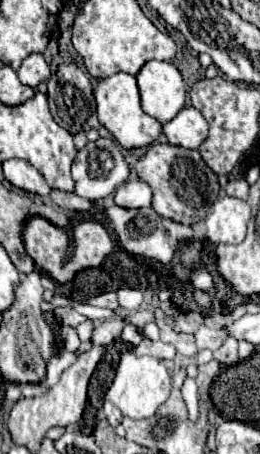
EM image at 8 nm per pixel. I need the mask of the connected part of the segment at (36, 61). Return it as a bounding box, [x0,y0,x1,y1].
[18,53,50,87]

